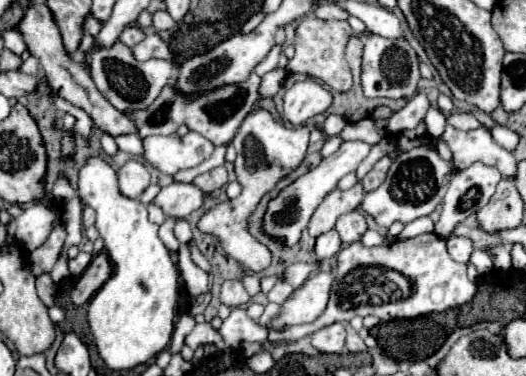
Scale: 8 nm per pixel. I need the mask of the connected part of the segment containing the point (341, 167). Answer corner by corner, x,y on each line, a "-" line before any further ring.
345,141
339,147
339,151
325,157
317,167
309,169
305,175
297,177
291,185
281,189
277,193
277,197
273,197
267,203
267,211
263,215
263,227
261,227
263,233
269,235
271,239
275,239
277,243
281,243
281,247
293,247
295,243
299,243
301,233
307,227
307,199
323,199
329,191
335,189
337,181
343,175
357,169
357,165
367,157
369,151
371,151
371,147
363,141

